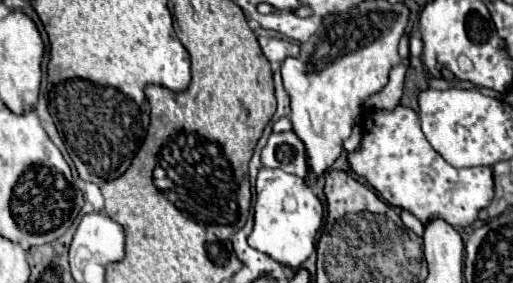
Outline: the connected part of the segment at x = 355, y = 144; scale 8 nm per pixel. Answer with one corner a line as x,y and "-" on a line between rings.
359,125
353,127
353,133
351,133
349,139
343,141
343,147
345,147
345,151
349,151
349,153
361,151
361,127
359,127

